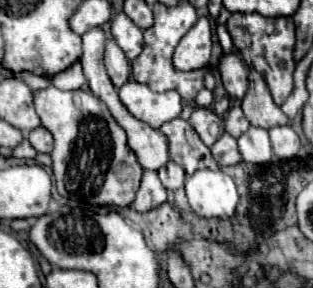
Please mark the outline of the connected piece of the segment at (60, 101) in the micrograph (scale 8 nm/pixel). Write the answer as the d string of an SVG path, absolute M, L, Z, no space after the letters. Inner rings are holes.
M55 86L35 92L35 110L41 126L55 138L53 176L63 198L85 202L89 206L129 206L139 190L143 168L127 146L123 128L119 128L107 106L89 90L63 92Z

